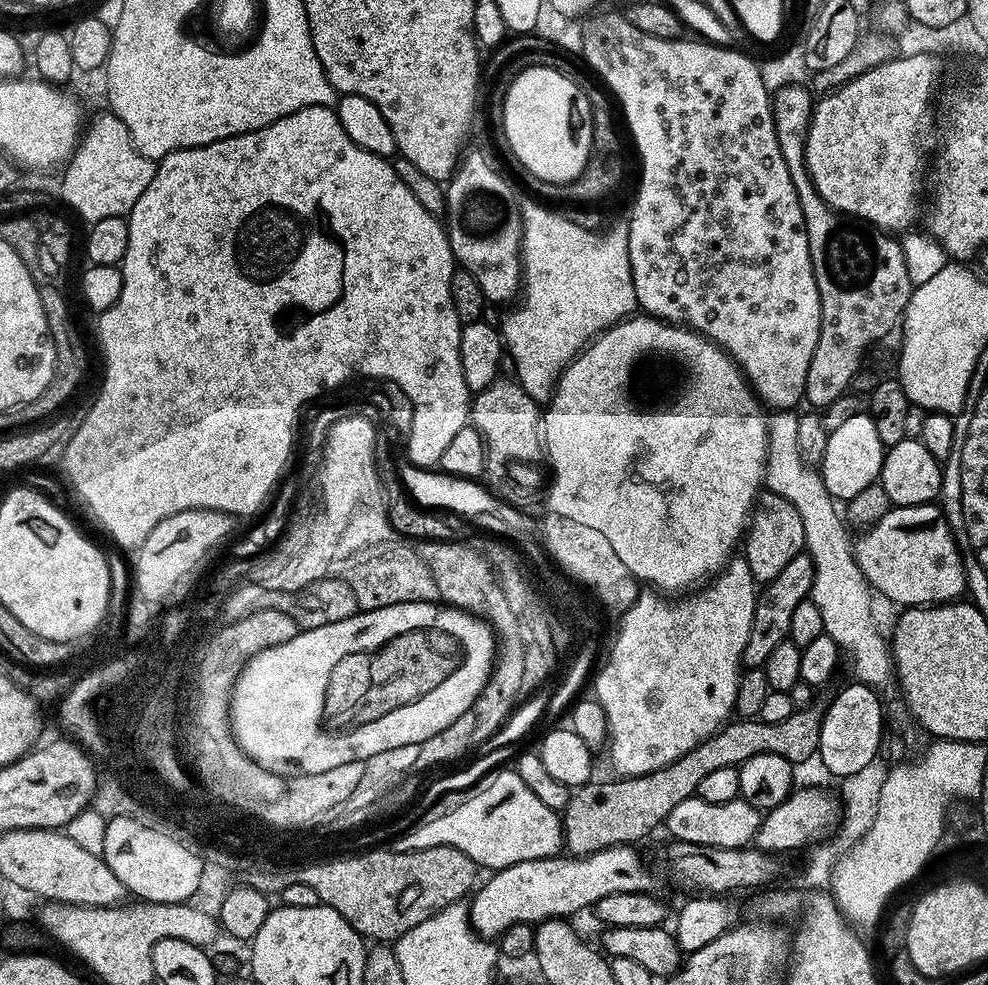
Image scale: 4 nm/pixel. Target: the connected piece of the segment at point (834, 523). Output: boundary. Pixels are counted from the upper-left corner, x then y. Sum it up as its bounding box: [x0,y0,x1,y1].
[764,410,894,686]

